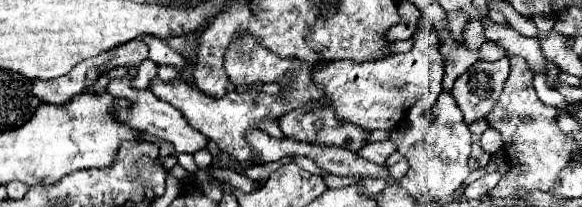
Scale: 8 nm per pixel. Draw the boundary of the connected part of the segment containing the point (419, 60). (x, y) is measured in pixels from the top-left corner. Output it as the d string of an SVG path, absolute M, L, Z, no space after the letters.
M421 21L413 33L411 51L365 63L331 61L323 67L317 67L311 77L315 83L325 85L325 93L333 99L333 107L339 119L351 121L367 131L393 131L407 119L409 109L425 95L429 87L439 87L441 93L443 57L439 53L439 37L433 27Z

